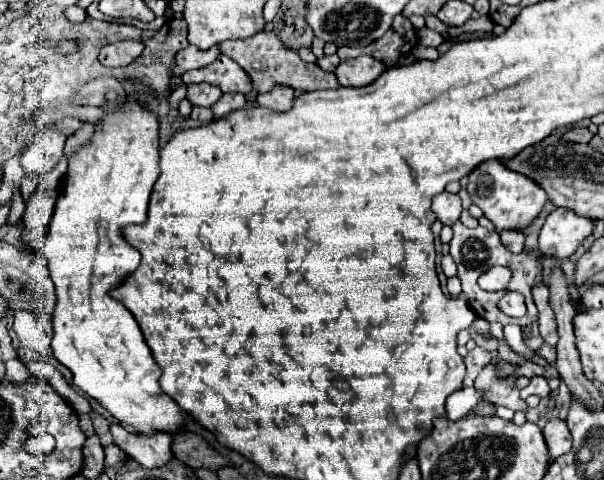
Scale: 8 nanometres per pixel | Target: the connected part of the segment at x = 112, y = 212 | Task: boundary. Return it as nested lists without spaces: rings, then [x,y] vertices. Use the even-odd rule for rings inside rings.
[[[116,91],[106,93],[106,103],[102,107],[106,113],[96,123],[94,135],[88,139],[86,145],[80,145],[68,157],[68,173],[64,177],[64,187],[58,195],[58,201],[54,195],[46,191],[44,185],[40,185],[26,201],[26,209],[22,215],[24,229],[20,237],[30,251],[42,253],[44,249],[50,277],[56,285],[56,295],[58,295],[56,313],[52,321],[54,323],[52,349],[54,349],[54,357],[72,371],[74,385],[80,387],[86,395],[94,397],[128,433],[150,437],[162,431],[168,435],[172,433],[176,435],[186,429],[188,413],[182,411],[176,405],[176,401],[170,399],[160,389],[158,379],[162,371],[154,361],[152,351],[148,349],[138,323],[120,301],[114,301],[108,295],[110,289],[118,287],[140,265],[140,253],[126,243],[120,229],[126,227],[126,223],[146,221],[148,199],[160,175],[158,115],[150,111],[146,105],[142,105],[138,97],[118,97]]]

